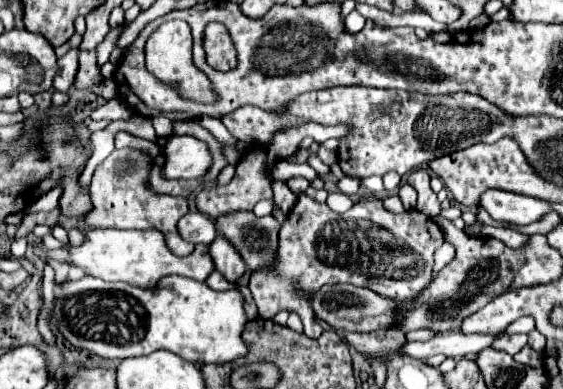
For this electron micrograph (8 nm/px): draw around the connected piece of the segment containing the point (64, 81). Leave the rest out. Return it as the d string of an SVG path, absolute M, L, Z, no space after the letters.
M71 48L65 56L61 56L57 60L57 78L53 80L53 88L59 92L67 92L75 80L75 72L77 72L77 56L79 56L79 48Z

